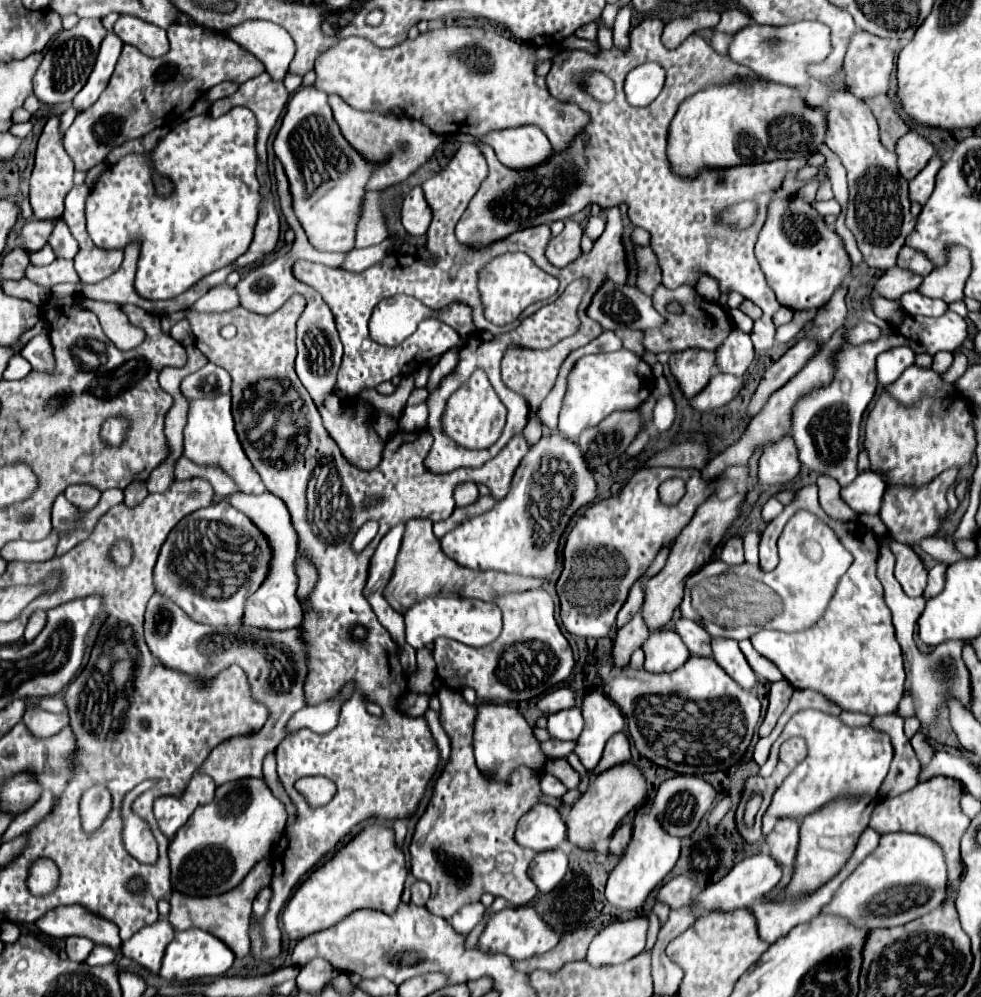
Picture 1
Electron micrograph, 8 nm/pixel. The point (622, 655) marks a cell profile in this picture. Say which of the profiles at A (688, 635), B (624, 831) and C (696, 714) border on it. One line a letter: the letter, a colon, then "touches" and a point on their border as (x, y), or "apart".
A: apart
B: apart
C: touches (619, 667)

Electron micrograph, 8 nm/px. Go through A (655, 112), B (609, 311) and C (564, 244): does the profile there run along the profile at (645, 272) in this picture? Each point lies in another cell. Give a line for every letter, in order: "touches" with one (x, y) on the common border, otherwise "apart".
A: touches (657, 262)
B: touches (642, 291)
C: apart

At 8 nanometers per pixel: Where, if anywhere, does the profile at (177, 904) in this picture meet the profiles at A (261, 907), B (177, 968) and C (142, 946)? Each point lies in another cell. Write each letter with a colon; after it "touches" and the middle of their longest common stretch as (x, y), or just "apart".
A: touches (255, 897)
B: touches (213, 936)
C: touches (170, 924)

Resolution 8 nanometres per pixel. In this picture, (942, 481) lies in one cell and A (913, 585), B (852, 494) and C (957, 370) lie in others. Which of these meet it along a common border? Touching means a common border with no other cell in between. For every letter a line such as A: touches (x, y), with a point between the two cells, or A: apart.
A: touches (905, 544)
B: touches (882, 500)
C: apart

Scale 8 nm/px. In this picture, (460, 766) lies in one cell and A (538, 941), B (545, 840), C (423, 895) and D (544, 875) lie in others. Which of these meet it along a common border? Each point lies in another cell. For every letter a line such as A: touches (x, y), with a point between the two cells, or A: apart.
A: touches (523, 905)
B: touches (515, 829)
C: touches (427, 884)
D: touches (529, 875)

